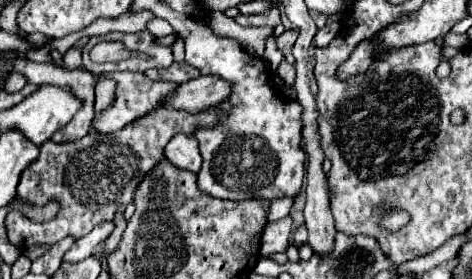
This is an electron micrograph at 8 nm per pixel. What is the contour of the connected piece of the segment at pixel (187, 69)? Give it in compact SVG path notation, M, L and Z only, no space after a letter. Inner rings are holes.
M173 63L173 65L169 65L167 69L147 69L145 75L147 75L149 79L173 81L173 83L181 85L181 83L185 83L185 81L189 81L189 79L199 77L201 73L199 73L199 69L195 69L195 67L187 65L187 63Z

